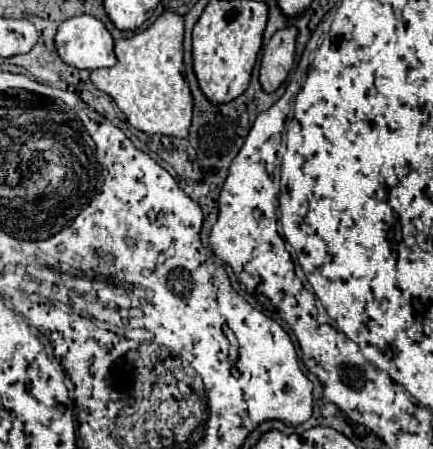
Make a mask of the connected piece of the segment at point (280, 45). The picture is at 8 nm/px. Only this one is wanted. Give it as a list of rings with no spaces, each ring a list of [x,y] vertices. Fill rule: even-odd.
[[[285,27],[279,29],[269,43],[263,47],[261,55],[261,71],[259,81],[265,91],[275,91],[289,75],[293,63],[295,63],[295,39],[297,39],[297,27]]]

